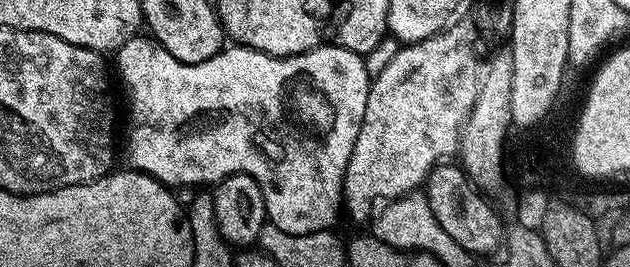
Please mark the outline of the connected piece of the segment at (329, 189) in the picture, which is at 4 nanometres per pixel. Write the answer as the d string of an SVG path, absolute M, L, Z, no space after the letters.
M140 34L127 40L117 49L117 57L119 56L119 76L123 79L123 84L127 87L127 100L131 103L131 125L127 128L127 160L132 169L136 172L143 172L146 176L151 176L155 180L159 180L162 184L168 186L176 186L180 184L181 187L187 188L190 184L199 184L195 186L210 186L218 185L219 181L224 180L226 176L235 176L237 173L245 174L249 178L253 178L253 182L257 182L257 186L263 195L265 202L265 210L267 211L267 220L273 225L277 226L277 230L285 230L285 234L297 234L304 236L310 232L318 232L320 230L331 230L336 226L335 219L338 218L339 212L341 216L341 209L344 207L343 203L343 175L347 169L349 158L353 154L353 146L357 146L357 134L361 134L361 122L365 118L365 102L369 102L369 90L371 89L371 82L373 79L372 73L367 73L367 64L362 55L348 48L342 48L336 44L325 44L318 48L311 48L307 52L299 52L296 56L270 56L267 52L258 52L255 48L244 48L242 46L227 46L224 47L216 56L209 58L205 62L197 62L196 64L186 64L177 58L173 58L173 54L169 54L169 50L165 50L156 42L150 35Z

